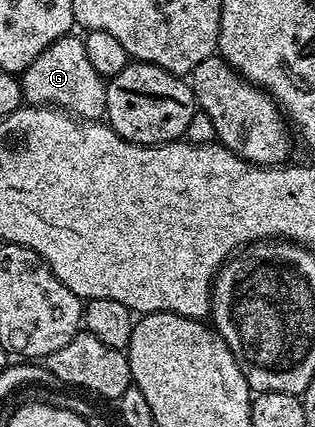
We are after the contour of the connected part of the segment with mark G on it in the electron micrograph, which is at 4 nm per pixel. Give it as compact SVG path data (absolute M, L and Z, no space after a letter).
M81 36L56 39L20 75L22 95L27 105L48 105L73 113L83 121L97 121L106 115L106 81L92 67Z

